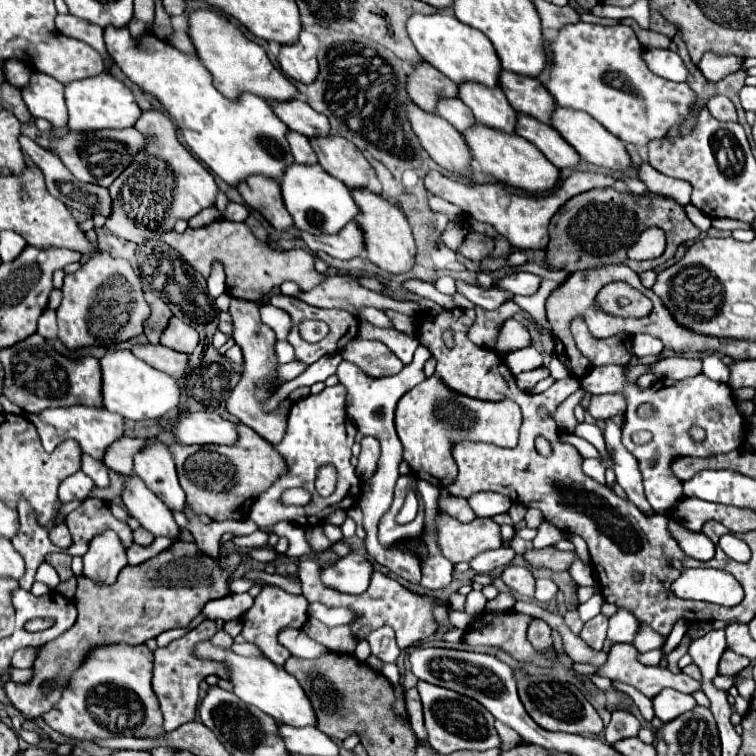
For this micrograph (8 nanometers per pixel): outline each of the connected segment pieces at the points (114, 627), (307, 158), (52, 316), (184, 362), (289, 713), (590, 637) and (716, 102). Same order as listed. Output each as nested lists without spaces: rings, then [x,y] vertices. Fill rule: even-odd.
[[[180,540],[140,566],[126,566],[112,586],[98,586],[86,576],[78,576],[78,590],[74,596],[74,604],[78,608],[76,624],[60,634],[60,638],[54,638],[54,642],[40,648],[36,658],[36,674],[30,684],[4,684],[8,700],[24,718],[38,718],[40,714],[52,710],[68,684],[70,674],[82,664],[94,646],[112,642],[138,646],[166,630],[188,628],[190,622],[202,612],[206,602],[230,594],[228,580],[238,564],[238,552],[226,554],[228,570],[224,570],[218,560],[208,558],[208,554],[200,554],[200,548],[194,542]]]
[[[290,130],[288,132],[288,144],[290,144],[290,150],[292,150],[294,162],[300,162],[300,164],[316,164],[316,154],[310,148],[308,138],[304,138],[302,134],[296,134],[296,132]]]
[[[46,310],[40,320],[38,320],[38,334],[44,336],[46,340],[56,340],[58,338],[58,328],[56,328],[56,312]]]
[[[136,344],[130,348],[134,356],[138,356],[140,360],[144,360],[146,364],[150,364],[152,368],[166,372],[172,378],[180,378],[184,376],[186,368],[188,368],[188,356],[182,352],[176,352],[172,348],[166,348],[162,344]]]
[[[210,640],[196,644],[194,656],[200,660],[214,660],[226,666],[228,680],[232,682],[232,692],[246,704],[252,704],[272,716],[278,724],[290,724],[290,726],[316,726],[316,714],[312,712],[312,704],[306,698],[304,690],[288,674],[284,668],[272,664],[268,658],[262,656],[238,656],[230,648],[214,646]]]
[[[598,614],[596,618],[592,618],[590,622],[584,624],[580,636],[592,650],[602,650],[604,640],[606,640],[606,626],[608,626],[608,618]]]
[[[712,96],[706,102],[708,110],[712,112],[712,116],[720,122],[736,122],[736,108],[734,104],[726,98],[726,96]]]

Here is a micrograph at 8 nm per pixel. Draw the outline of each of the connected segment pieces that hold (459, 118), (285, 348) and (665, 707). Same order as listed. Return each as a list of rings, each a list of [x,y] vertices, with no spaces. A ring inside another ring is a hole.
[[[440,98],[436,106],[436,114],[448,120],[460,132],[468,130],[476,122],[472,118],[472,112],[468,110],[468,106],[464,106],[464,102],[460,102],[460,98]]]
[[[276,340],[276,362],[286,364],[294,360],[294,348],[286,340]]]
[[[672,688],[662,690],[656,698],[654,698],[654,712],[662,722],[670,722],[674,718],[678,718],[680,714],[692,710],[696,706],[696,700],[688,694],[676,692]]]

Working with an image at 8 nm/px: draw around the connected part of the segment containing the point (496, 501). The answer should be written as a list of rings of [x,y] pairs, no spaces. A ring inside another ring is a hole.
[[[480,492],[480,494],[472,494],[468,498],[470,508],[478,517],[494,517],[496,514],[504,514],[508,512],[508,508],[512,506],[510,498],[504,498],[500,494],[492,494],[492,492]]]

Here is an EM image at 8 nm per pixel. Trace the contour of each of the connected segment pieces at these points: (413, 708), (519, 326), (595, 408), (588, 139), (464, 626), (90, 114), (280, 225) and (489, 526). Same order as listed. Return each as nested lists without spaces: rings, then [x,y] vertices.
[[[416,688],[406,690],[406,710],[408,710],[408,720],[412,726],[412,732],[416,734],[418,740],[426,740],[426,728],[424,728],[424,718],[422,718],[422,702],[418,696]]]
[[[506,320],[502,332],[500,332],[500,338],[496,343],[495,349],[498,352],[509,354],[516,350],[529,347],[531,344],[531,337],[526,326],[522,322],[516,322],[516,320]]]
[[[600,394],[590,398],[590,416],[596,420],[618,416],[624,410],[626,410],[626,400],[622,394]]]
[[[556,106],[552,116],[550,116],[550,126],[560,132],[560,136],[566,138],[566,142],[570,146],[574,146],[574,150],[580,154],[582,160],[586,162],[592,162],[596,166],[602,166],[602,168],[608,168],[608,170],[620,170],[620,172],[628,172],[626,168],[634,168],[634,164],[630,162],[628,158],[628,152],[624,148],[624,144],[614,136],[610,134],[608,130],[604,130],[604,126],[600,126],[600,122],[596,122],[590,114],[584,114],[580,110],[568,110],[564,106]]]
[[[450,612],[450,624],[460,630],[468,630],[472,618],[466,612]]]
[[[102,72],[98,76],[70,82],[66,84],[64,90],[66,90],[66,106],[68,106],[68,128],[74,132],[128,128],[128,126],[134,126],[142,114],[130,88],[122,84],[118,78],[114,78],[110,72]]]
[[[248,176],[244,182],[240,182],[238,192],[242,194],[244,202],[256,208],[264,214],[264,218],[276,228],[276,230],[290,230],[294,226],[292,216],[288,214],[282,198],[280,198],[280,184],[272,178],[264,176]]]
[[[438,514],[438,544],[442,554],[452,562],[470,562],[476,554],[500,548],[500,526],[492,518],[476,518],[468,524],[450,518],[448,514]]]

